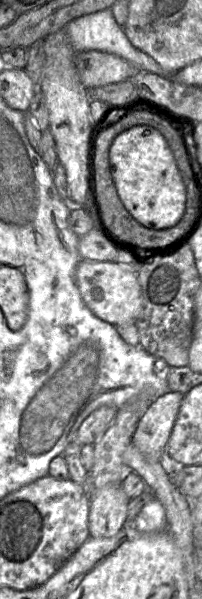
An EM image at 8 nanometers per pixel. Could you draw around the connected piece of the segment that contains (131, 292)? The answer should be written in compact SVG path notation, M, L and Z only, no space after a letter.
M81 259L75 269L75 282L82 300L99 319L114 326L135 322L142 307L142 292L137 274L115 261Z

